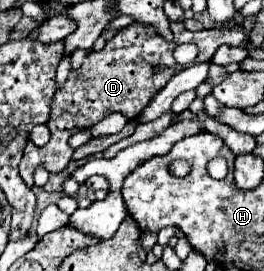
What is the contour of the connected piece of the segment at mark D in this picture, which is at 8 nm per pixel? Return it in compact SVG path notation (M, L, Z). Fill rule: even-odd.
M132 23L124 29L120 29L100 51L90 51L82 63L80 69L72 71L70 77L66 79L66 83L56 91L54 95L54 103L52 103L52 111L56 114L50 114L47 126L50 128L51 137L44 147L36 147L32 142L28 143L24 149L22 163L20 163L20 177L24 179L24 183L28 187L34 185L32 173L38 165L44 165L50 173L52 171L62 171L70 157L72 151L68 147L68 140L72 133L90 127L94 123L98 123L102 117L106 117L112 111L120 111L124 113L128 119L134 119L142 107L146 107L146 103L170 81L172 75L176 75L180 71L180 65L174 61L172 51L176 45L188 41L188 43L196 43L200 51L216 51L222 43L228 45L236 45L242 47L246 41L246 33L242 27L236 29L204 29L198 33L190 33L184 29L184 25L172 23L172 33L174 37L180 37L172 43L164 41L154 27L146 27L142 23ZM156 65L166 65L164 71L154 73L152 69Z

